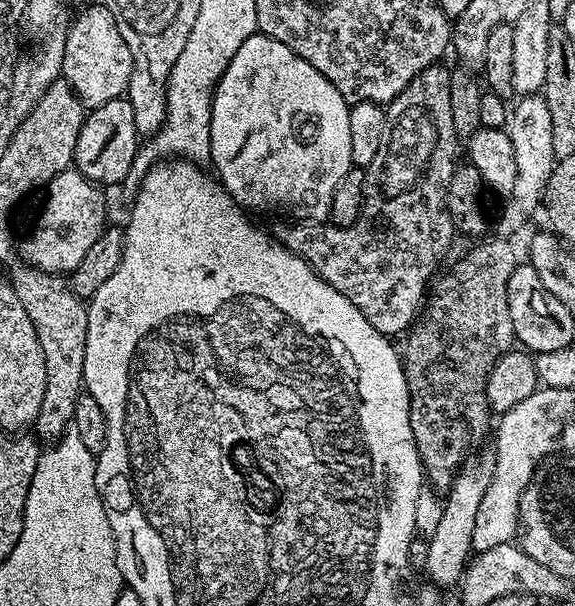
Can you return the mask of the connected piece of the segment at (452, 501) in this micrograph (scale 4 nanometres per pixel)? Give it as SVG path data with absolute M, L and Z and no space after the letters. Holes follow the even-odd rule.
M478 451L470 455L469 459L461 465L457 476L453 479L453 485L448 488L444 497L442 518L435 534L429 540L427 550L427 562L425 563L424 575L438 589L446 590L452 586L460 585L461 575L465 572L465 566L471 559L472 531L475 525L475 514L478 513L479 502L493 477L494 453ZM478 455L478 456L477 456Z

